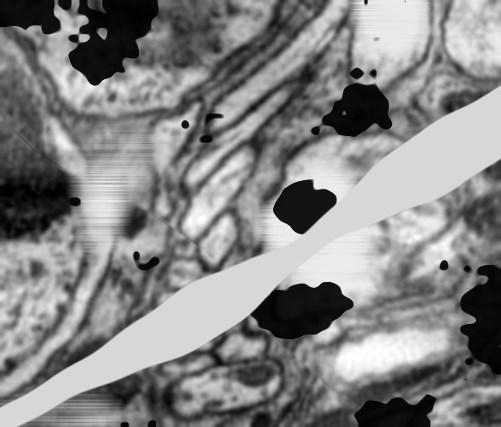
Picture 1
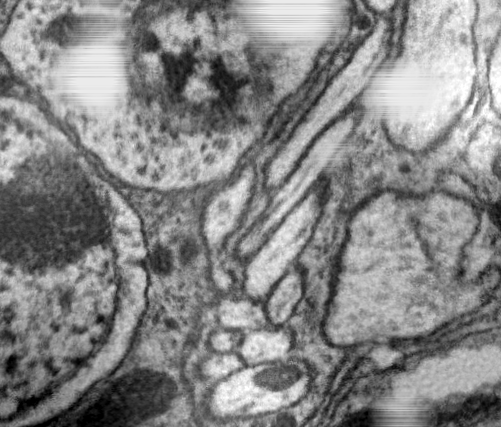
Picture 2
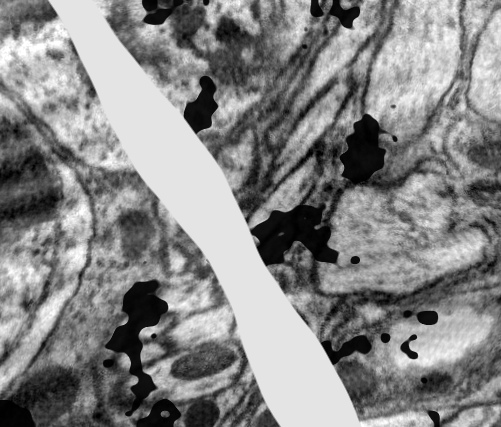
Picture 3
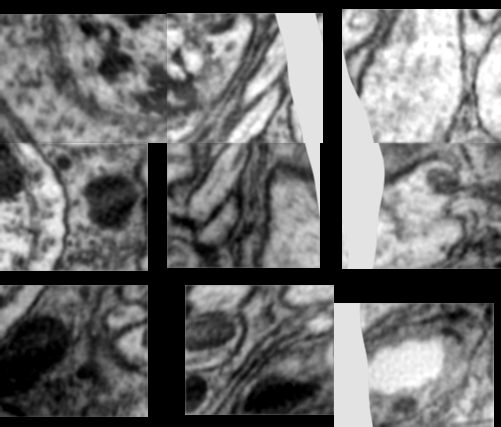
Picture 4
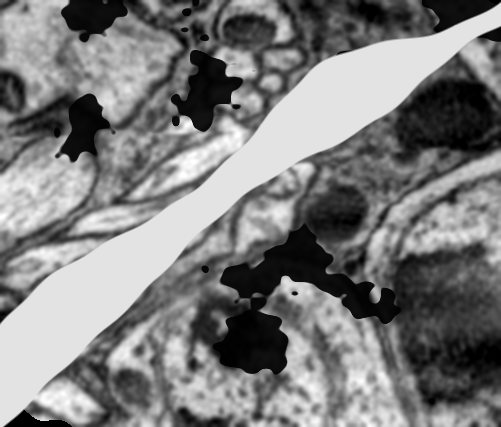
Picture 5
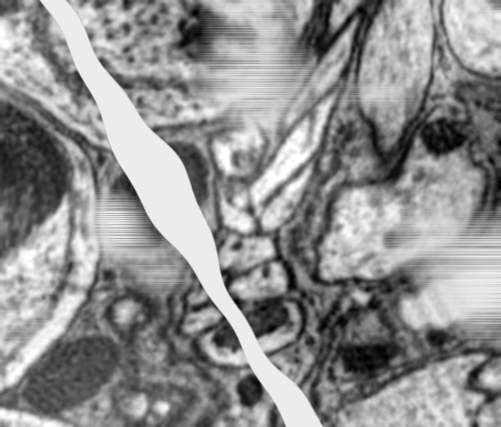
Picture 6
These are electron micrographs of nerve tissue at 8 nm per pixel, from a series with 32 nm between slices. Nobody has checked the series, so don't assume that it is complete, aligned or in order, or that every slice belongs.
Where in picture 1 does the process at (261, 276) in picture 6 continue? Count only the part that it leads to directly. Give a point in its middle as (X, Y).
(237, 347)

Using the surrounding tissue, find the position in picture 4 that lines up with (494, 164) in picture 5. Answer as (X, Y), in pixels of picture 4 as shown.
(0, 320)

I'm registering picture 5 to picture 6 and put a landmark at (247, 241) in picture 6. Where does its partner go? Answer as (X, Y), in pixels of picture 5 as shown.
(226, 109)

